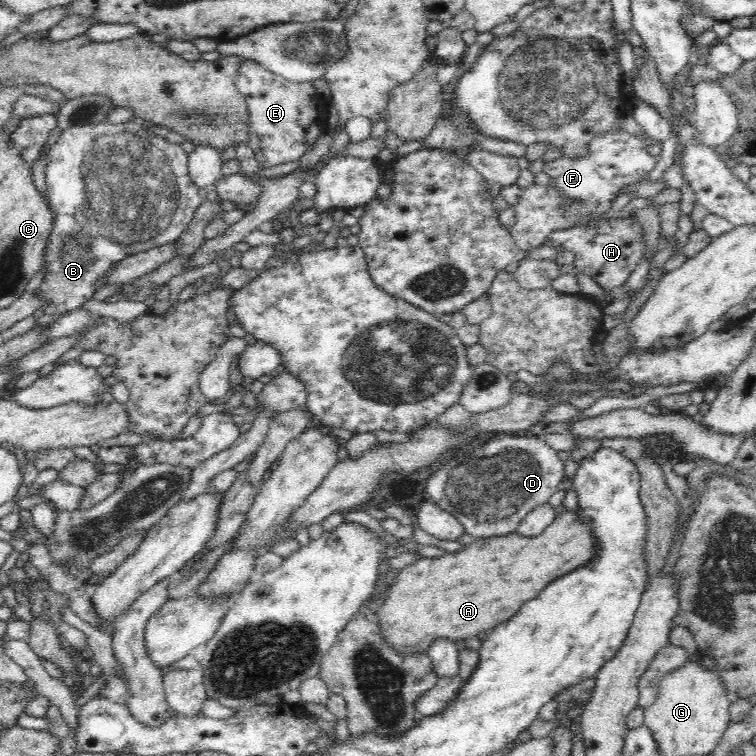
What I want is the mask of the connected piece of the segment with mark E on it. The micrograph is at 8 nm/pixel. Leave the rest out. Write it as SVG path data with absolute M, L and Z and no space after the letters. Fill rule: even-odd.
M249 59L240 67L236 87L250 112L247 144L260 168L299 160L306 150L313 148L318 136L329 130L328 99L317 93L312 81L292 83Z

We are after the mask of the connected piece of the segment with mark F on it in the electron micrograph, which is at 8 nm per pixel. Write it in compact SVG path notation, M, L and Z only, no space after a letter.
M625 130L596 136L589 144L588 156L582 156L582 158L566 158L565 156L561 156L547 162L543 166L543 172L552 177L552 184L548 187L539 186L534 183L526 189L521 189L518 184L496 189L494 195L499 194L515 210L515 223L509 231L512 238L516 241L517 247L528 254L542 244L554 244L548 240L552 231L576 227L578 226L578 222L579 224L586 224L593 216L600 216L606 210L612 208L612 202L615 202L618 194L620 194L620 190L624 186L643 181L644 175L650 172L657 163L656 157L652 157L646 148L652 143L662 144L662 142L652 142L646 133L644 134L645 139L638 139L638 137L630 135Z

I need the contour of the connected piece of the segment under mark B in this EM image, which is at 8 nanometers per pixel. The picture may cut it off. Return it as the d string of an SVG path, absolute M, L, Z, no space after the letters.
M127 122L125 124L88 124L86 126L76 126L62 130L56 142L49 150L49 161L46 164L46 189L47 197L53 206L55 215L54 226L49 236L49 242L44 252L44 262L47 262L47 276L41 282L38 291L40 297L44 299L42 306L44 314L66 314L68 311L80 309L81 305L89 299L92 299L96 289L105 285L103 276L120 260L129 256L129 252L133 250L136 253L146 252L151 248L162 246L166 243L175 242L175 240L189 227L195 210L202 204L200 198L200 188L192 183L188 172L188 157L180 144L172 143L168 139L159 135L154 135L147 131L144 126Z

